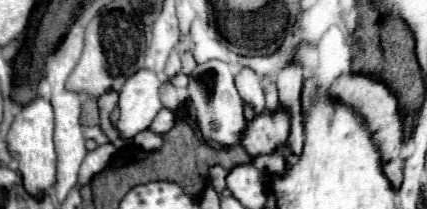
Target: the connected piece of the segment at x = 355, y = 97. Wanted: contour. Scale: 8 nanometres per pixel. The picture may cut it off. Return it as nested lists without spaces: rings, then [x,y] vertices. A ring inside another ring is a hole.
[[[342,74],[336,78],[336,82],[330,86],[330,96],[338,98],[344,104],[350,104],[358,114],[364,116],[368,128],[372,130],[372,136],[378,144],[380,156],[382,156],[382,168],[386,178],[390,180],[390,184],[394,186],[394,190],[402,184],[402,164],[400,162],[400,146],[404,140],[404,130],[402,130],[402,118],[398,112],[398,98],[394,96],[394,92],[390,92],[390,88],[368,74]]]

